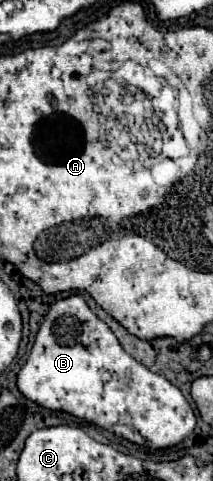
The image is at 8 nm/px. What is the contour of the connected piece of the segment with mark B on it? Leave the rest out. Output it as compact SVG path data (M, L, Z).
M78 294L52 304L16 384L24 398L46 410L68 412L150 450L176 446L196 426L184 394L126 354L112 330Z

